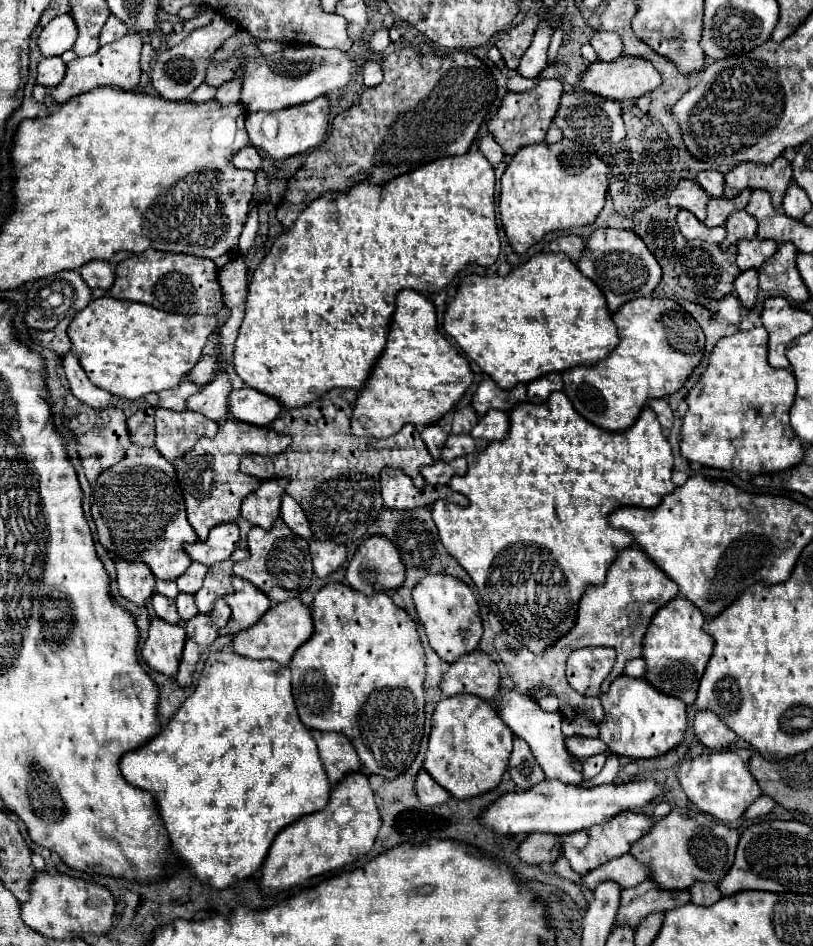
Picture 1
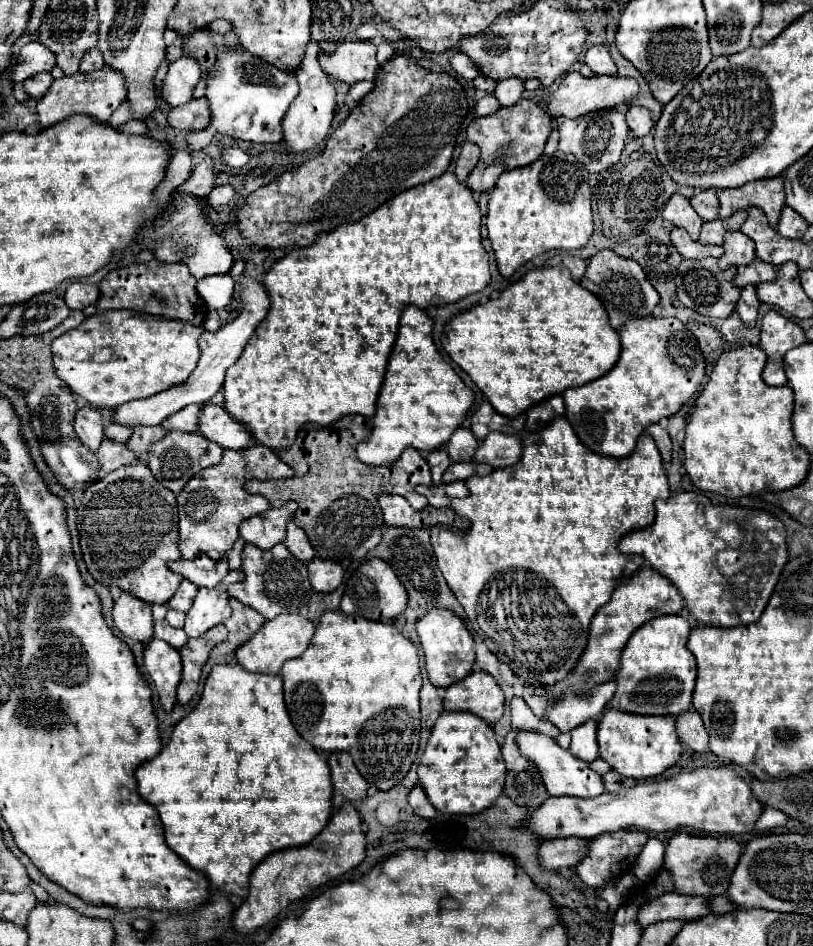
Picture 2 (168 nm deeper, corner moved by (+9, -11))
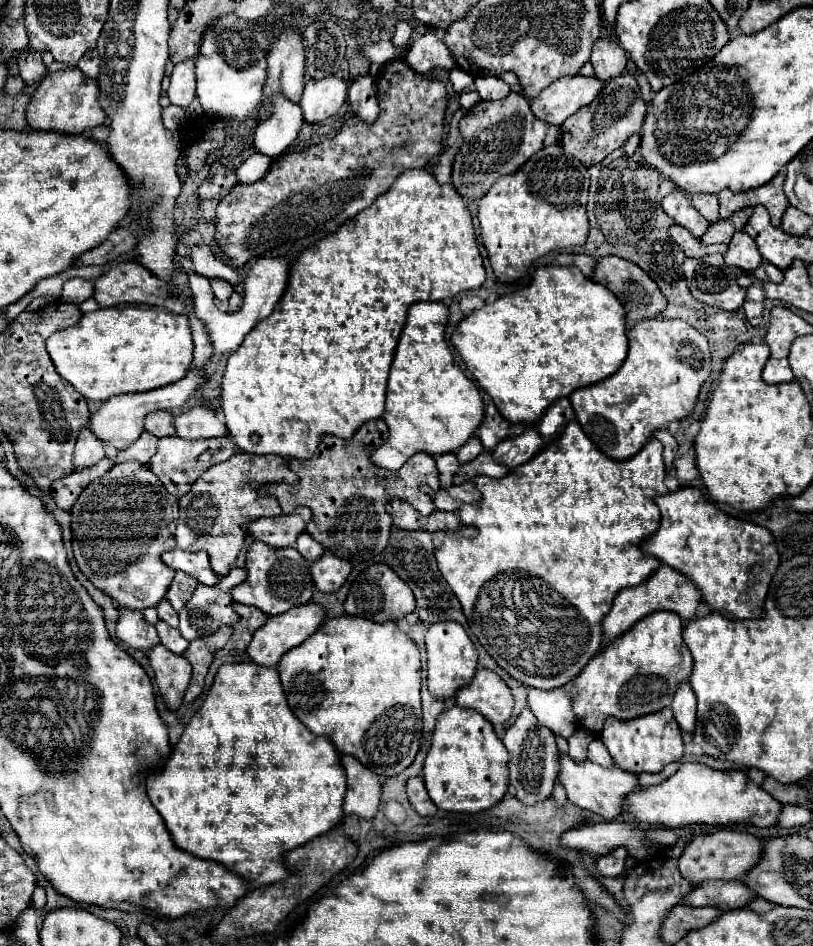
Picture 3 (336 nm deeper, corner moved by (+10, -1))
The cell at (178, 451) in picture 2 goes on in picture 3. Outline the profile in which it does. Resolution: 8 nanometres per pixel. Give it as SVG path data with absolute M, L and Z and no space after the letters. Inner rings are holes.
M171 435L167 439L159 439L159 449L153 455L153 459L149 461L151 471L161 479L161 483L165 485L165 489L173 495L173 497L181 497L183 493L187 493L191 489L191 485L213 465L227 461L233 453L237 451L237 447L233 445L233 441L229 437L217 437L217 439L181 439L177 435Z

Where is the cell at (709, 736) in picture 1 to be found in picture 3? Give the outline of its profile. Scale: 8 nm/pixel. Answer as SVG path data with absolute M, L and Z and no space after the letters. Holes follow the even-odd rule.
M683 683L677 689L677 693L673 697L673 703L671 703L671 709L675 713L675 719L681 727L681 731L693 733L695 731L695 721L697 721L697 717L695 717L697 707L695 707L695 693L693 693L689 683Z

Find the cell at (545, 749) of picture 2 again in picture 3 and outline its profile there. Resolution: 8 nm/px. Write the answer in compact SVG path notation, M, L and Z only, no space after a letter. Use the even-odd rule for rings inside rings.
M559 753L559 775L557 775L557 783L561 783L567 791L567 797L573 805L593 811L605 819L613 819L619 815L621 811L621 801L623 795L627 795L629 791L633 791L637 785L637 777L629 771L619 769L617 765L605 769L589 759L577 763L575 759L571 759L567 753Z

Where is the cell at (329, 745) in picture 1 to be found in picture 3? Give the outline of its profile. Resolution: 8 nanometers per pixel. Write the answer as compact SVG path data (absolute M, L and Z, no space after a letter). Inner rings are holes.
M341 755L341 763L347 775L347 793L343 801L343 811L355 813L363 819L371 819L377 813L381 783L375 773L363 767L353 755Z

